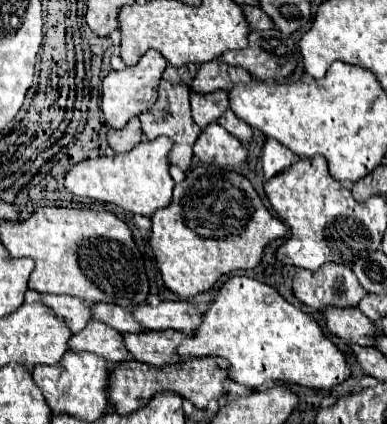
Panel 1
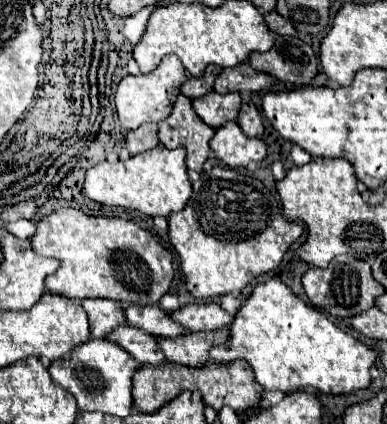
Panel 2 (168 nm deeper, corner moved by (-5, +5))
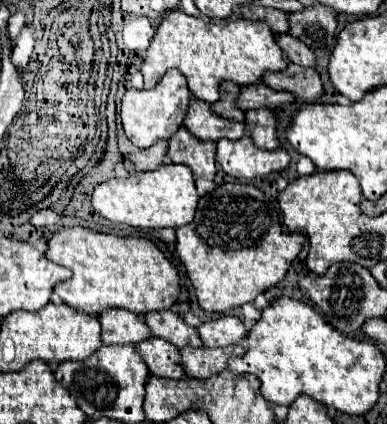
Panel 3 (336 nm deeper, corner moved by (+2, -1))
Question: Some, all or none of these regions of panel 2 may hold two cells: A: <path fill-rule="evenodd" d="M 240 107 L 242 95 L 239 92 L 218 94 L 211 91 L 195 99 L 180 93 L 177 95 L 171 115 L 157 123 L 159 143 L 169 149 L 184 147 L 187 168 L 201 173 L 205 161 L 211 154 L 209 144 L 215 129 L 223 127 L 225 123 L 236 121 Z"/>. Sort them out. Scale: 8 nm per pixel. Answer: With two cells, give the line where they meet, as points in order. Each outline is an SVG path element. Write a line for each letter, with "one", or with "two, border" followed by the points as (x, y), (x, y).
A: two, border (192, 99), (191, 107), (195, 113), (208, 126), (214, 129)

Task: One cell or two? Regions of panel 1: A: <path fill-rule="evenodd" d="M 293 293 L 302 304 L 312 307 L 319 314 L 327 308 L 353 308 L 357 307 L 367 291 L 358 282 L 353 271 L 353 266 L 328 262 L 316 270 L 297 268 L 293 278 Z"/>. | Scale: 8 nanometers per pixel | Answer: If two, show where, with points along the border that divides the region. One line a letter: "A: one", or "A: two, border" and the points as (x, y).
A: one

